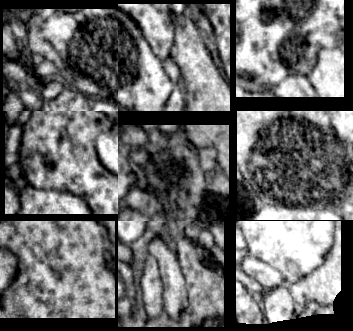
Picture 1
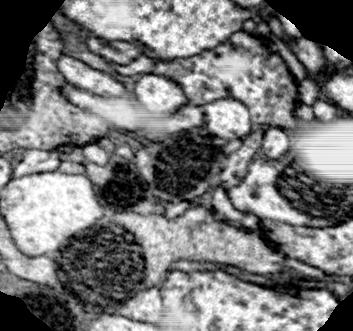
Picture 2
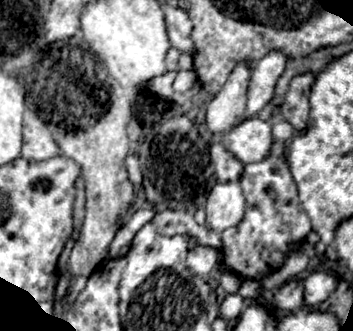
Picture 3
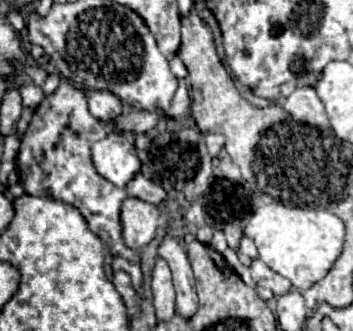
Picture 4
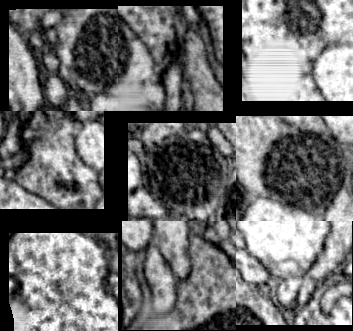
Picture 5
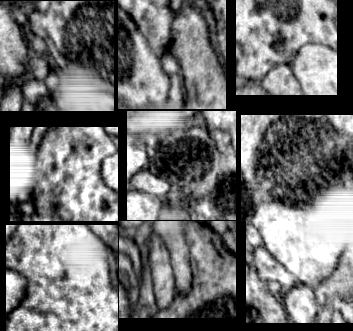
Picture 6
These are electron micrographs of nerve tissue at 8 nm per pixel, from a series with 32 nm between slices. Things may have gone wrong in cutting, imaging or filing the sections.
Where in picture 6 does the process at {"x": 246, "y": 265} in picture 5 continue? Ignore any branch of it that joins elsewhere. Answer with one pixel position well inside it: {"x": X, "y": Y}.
{"x": 268, "y": 267}

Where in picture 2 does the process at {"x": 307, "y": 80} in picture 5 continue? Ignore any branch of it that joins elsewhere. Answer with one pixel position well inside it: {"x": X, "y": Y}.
{"x": 148, "y": 306}

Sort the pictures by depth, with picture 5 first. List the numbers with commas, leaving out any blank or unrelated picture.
5, 3, 2, 6, 4, 1

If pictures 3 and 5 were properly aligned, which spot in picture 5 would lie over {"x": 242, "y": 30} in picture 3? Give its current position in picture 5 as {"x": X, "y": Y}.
{"x": 209, "y": 309}

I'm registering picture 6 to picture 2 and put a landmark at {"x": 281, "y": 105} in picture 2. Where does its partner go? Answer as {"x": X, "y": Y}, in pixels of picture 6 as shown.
{"x": 79, "y": 131}

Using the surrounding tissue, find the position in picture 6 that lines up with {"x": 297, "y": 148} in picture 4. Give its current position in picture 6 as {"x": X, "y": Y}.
{"x": 294, "y": 142}

